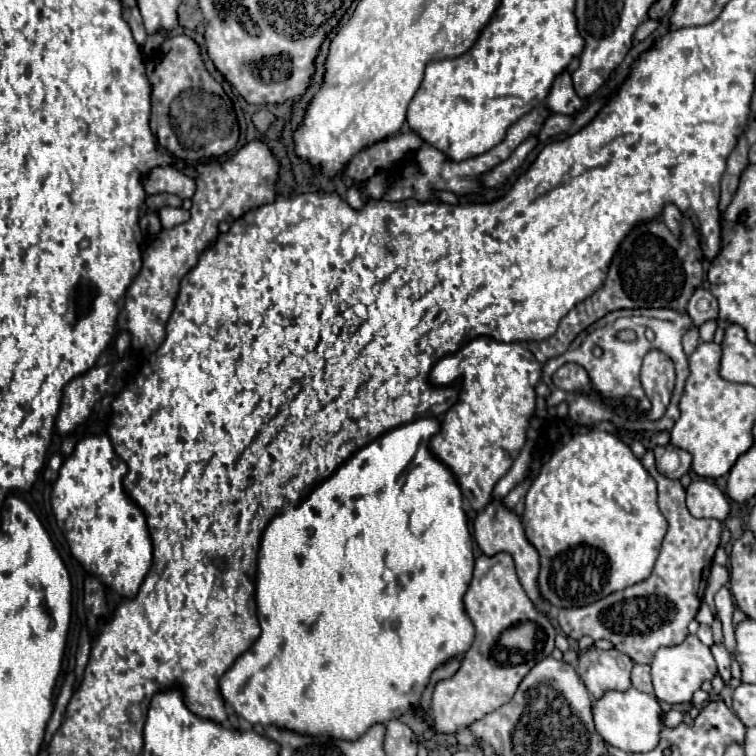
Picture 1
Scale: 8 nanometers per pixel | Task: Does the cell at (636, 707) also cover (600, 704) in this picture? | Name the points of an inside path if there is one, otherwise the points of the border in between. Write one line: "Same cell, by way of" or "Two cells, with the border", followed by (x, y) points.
Same cell, by way of (617, 713)

